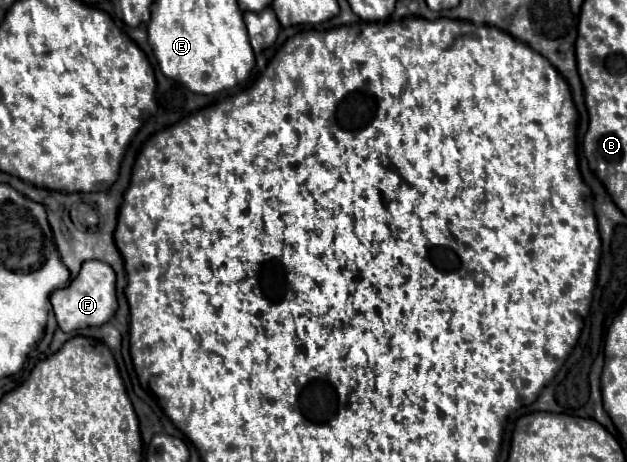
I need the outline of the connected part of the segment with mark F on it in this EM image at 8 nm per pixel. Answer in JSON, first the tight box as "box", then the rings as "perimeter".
{"box":[51,261,117,331],"perimeter":[[[85,261],[79,275],[71,281],[67,289],[57,289],[51,295],[53,313],[61,331],[77,331],[85,327],[101,327],[105,325],[117,311],[117,295],[115,295],[115,271],[103,261]]]}

